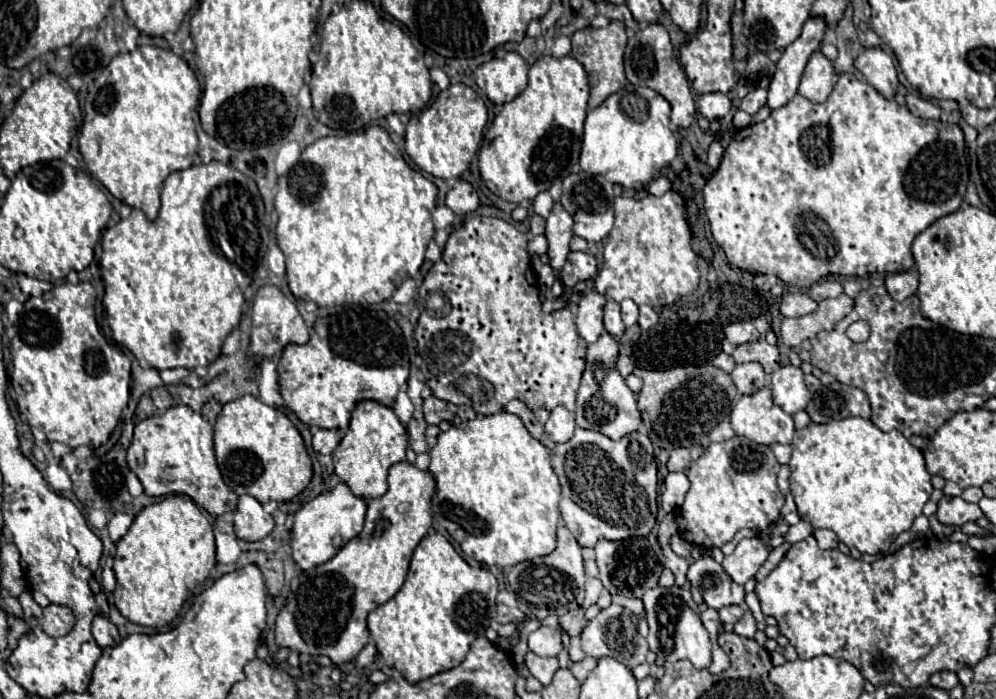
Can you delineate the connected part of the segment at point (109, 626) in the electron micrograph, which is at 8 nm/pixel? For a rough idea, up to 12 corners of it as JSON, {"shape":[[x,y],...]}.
{"shape":[[95,617],[93,637],[99,647],[115,647],[119,631],[107,617]]}

